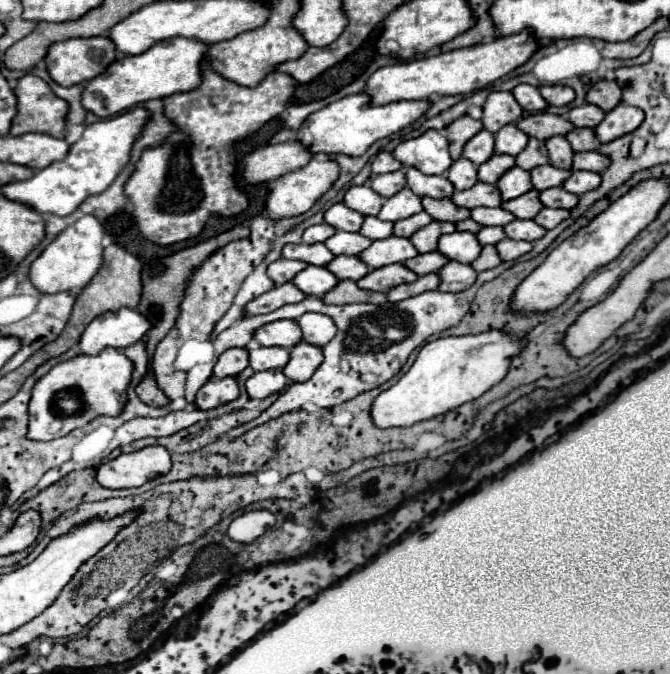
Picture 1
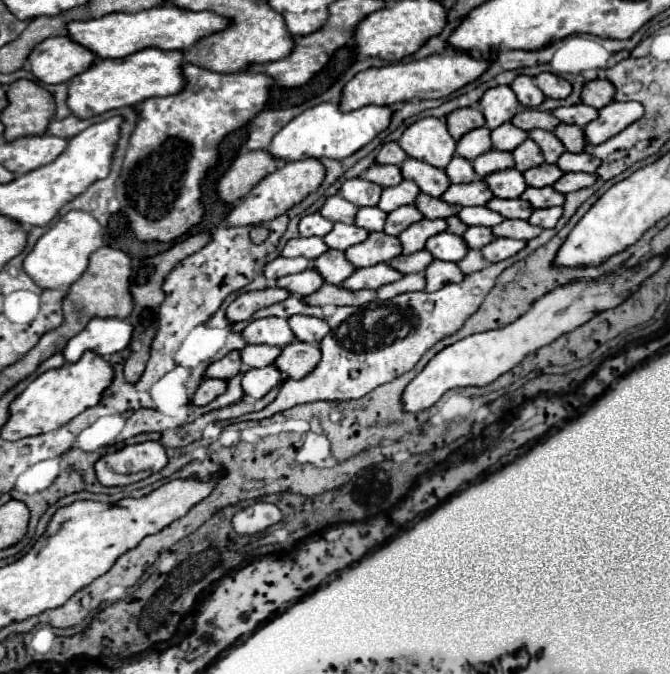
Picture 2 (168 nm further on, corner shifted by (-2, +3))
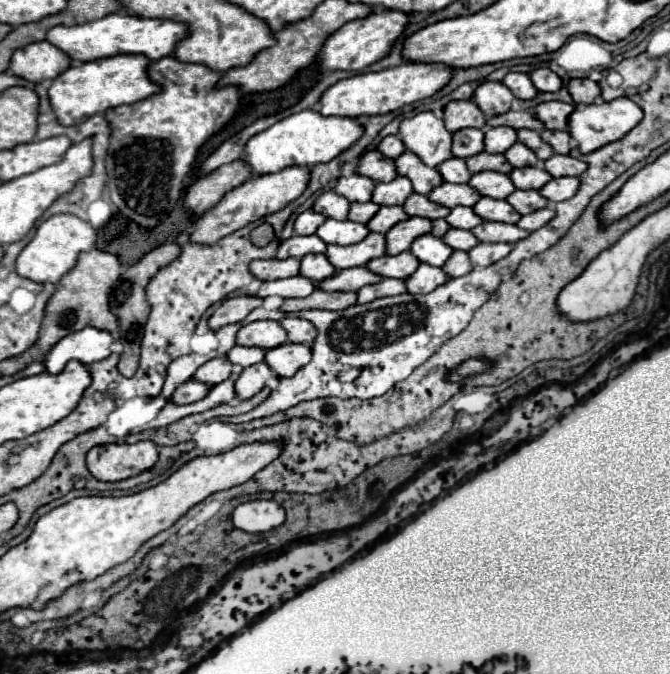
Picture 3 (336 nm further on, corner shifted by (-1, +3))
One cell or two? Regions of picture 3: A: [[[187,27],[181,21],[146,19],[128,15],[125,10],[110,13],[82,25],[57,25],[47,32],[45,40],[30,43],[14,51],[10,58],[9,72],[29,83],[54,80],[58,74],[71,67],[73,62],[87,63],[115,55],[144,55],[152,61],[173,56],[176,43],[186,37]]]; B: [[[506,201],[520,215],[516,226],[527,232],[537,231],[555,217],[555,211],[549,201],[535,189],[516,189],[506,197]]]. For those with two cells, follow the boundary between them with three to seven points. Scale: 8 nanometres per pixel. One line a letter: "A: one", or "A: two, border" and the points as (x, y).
A: two, border (44, 40), (48, 40), (57, 46), (73, 61)
B: two, border (549, 206), (537, 208), (520, 216)

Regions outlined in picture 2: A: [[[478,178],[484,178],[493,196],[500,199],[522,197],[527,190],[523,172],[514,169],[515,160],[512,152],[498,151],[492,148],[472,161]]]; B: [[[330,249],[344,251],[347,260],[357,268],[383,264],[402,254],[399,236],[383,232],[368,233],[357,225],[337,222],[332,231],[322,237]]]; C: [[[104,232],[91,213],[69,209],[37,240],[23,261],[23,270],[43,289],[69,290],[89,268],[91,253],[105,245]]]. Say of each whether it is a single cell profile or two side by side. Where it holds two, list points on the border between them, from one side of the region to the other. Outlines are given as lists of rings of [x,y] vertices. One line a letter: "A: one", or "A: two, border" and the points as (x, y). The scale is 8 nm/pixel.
A: two, border (513, 168), (509, 167), (492, 172), (484, 178)
B: two, border (370, 234), (361, 243), (353, 244), (344, 252)
C: one

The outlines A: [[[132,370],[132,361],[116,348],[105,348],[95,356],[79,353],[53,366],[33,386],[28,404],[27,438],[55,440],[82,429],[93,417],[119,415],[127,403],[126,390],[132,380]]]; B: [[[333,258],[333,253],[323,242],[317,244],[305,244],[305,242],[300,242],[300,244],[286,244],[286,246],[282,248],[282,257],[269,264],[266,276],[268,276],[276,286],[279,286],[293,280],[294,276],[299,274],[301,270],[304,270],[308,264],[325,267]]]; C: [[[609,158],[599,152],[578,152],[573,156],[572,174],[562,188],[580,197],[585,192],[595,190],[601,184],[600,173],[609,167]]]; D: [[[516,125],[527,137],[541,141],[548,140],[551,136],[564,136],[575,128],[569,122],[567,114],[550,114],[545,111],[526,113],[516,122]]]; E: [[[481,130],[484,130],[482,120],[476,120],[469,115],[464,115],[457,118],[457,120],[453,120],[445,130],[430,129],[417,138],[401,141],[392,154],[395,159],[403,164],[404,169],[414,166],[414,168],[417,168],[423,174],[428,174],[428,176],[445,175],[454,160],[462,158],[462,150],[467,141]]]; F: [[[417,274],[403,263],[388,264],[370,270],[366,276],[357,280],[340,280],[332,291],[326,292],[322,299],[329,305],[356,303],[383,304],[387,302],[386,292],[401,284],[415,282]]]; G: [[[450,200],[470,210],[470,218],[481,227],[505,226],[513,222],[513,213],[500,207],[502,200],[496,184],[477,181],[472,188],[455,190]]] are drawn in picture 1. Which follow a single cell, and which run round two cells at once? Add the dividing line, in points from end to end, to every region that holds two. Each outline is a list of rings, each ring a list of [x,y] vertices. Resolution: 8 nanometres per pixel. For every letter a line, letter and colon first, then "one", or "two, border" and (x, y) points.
A: one
B: two, border (282, 257), (300, 259), (307, 264)
C: two, border (572, 171), (578, 169), (597, 171), (599, 173)
D: one
E: two, border (445, 130), (448, 152), (453, 160)
F: two, border (356, 285), (371, 289), (385, 293)
G: two, border (499, 207), (480, 206), (474, 207), (470, 211)

